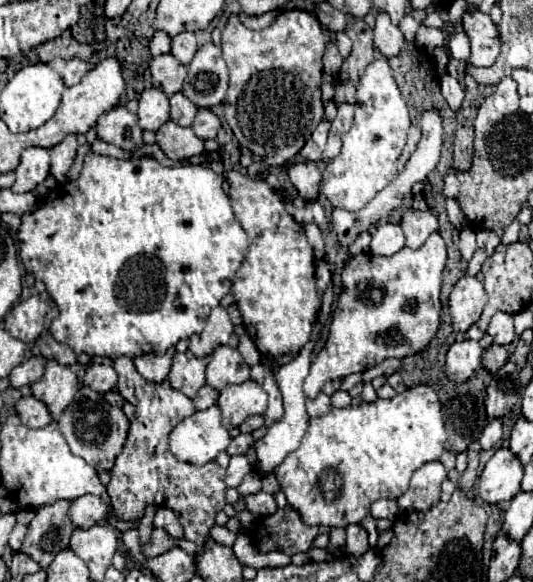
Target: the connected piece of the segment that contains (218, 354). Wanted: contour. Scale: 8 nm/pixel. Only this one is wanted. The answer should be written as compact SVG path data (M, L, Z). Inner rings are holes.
M219 345L207 365L207 385L221 391L225 385L243 383L249 379L249 365L243 361L237 349Z

